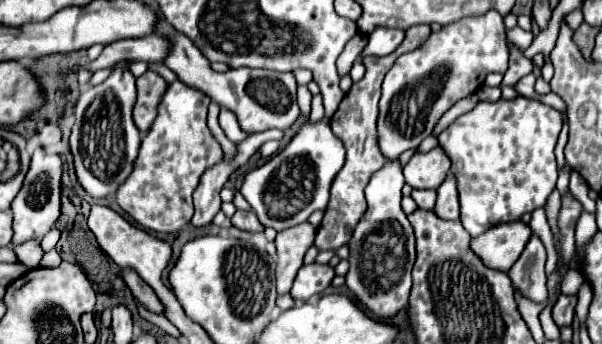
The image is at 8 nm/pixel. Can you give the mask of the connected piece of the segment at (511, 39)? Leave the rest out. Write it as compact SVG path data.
M520 27L508 29L506 35L508 35L508 43L514 45L514 47L518 47L520 51L524 51L524 49L532 43L532 39L534 39L532 31L524 31L524 29L520 29Z

